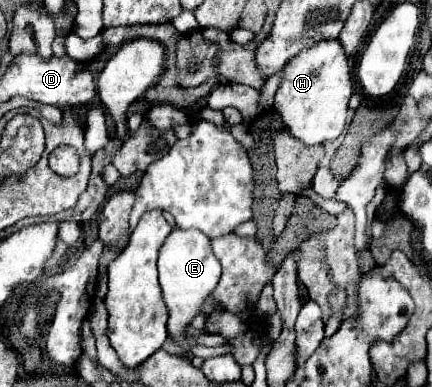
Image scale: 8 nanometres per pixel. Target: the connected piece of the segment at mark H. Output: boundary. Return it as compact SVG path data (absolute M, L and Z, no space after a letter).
M336 39L300 51L282 67L282 79L276 89L272 109L292 137L306 145L322 145L340 137L344 131L348 101L352 93L354 85L350 77L350 65L344 49L340 47L340 41Z

